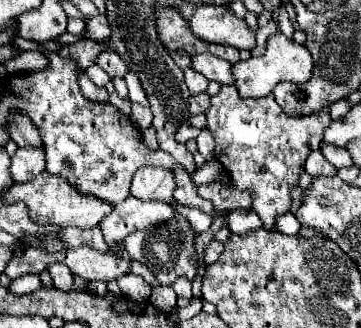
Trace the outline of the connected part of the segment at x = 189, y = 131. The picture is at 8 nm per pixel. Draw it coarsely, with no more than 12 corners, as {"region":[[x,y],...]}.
{"region":[[186,124],[178,128],[178,142],[186,144],[196,140],[200,130]]}

